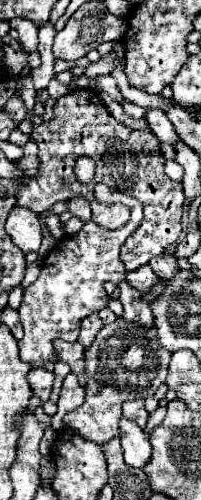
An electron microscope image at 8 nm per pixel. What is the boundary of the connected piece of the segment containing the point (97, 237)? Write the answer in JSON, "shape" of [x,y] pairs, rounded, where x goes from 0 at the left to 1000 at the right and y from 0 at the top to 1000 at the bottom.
{"shape":[[[522,370],[473,374],[473,398],[532,410],[622,406],[652,418],[652,438],[622,454],[572,462],[542,462],[473,446],[423,446],[393,466],[294,482],[214,520],[194,558],[124,578],[114,602],[95,610],[95,634],[124,658],[124,670],[95,682],[95,702],[104,718],[154,726],[164,734],[284,718],[264,706],[274,678],[383,682],[403,638],[423,630],[483,626],[532,610],[532,586],[512,578],[522,562],[622,558],[622,530],[602,526],[592,498],[622,486],[622,478],[701,450],[711,414],[662,394],[582,386]]]}

